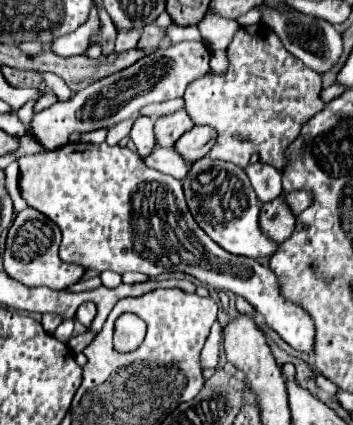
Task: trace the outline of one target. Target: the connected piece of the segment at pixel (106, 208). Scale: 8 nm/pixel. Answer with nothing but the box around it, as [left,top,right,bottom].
[20,143,314,353]

